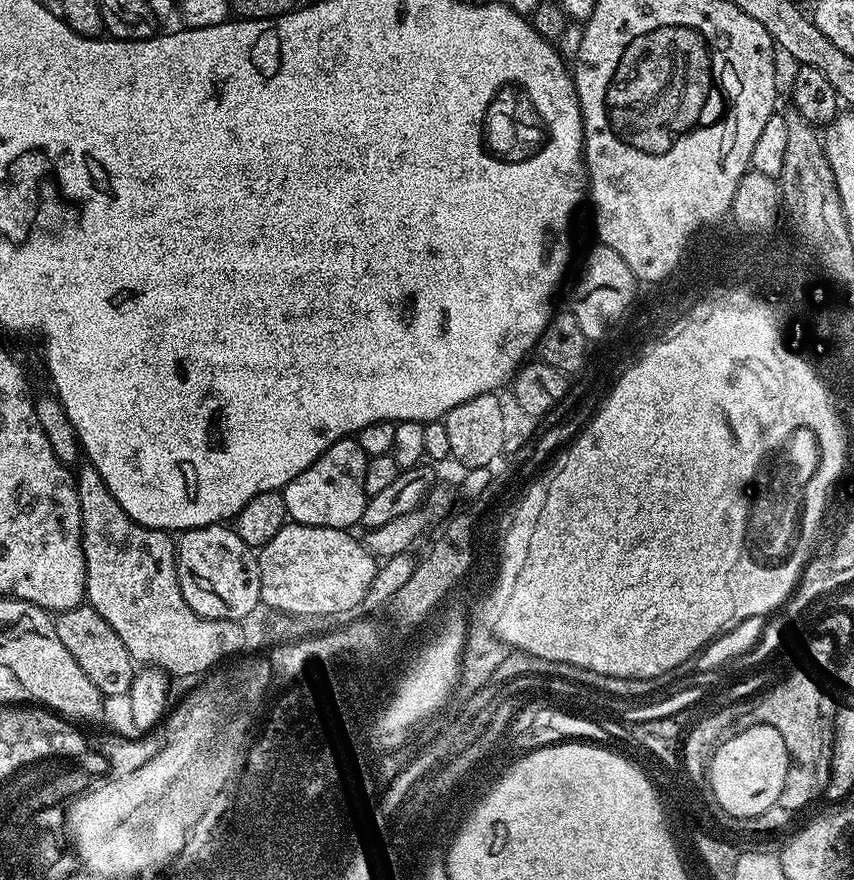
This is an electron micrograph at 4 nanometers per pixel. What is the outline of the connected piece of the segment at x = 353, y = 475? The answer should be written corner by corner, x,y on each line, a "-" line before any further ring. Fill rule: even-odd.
345,438
331,444
314,463
306,466
306,470
302,470
302,474
298,474
298,478
291,480
282,490
289,521
306,526
342,528
345,530
351,529
353,527
351,524
359,525
362,510
366,510
366,502
369,498
368,491
364,488
366,466
369,459
370,457
364,452
356,438

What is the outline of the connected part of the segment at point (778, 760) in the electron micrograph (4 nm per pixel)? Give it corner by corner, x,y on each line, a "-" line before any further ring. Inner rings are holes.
756,724
752,728
741,728
733,731
728,740
722,742
722,746
718,746
718,750
708,763
707,782
711,789
711,799
716,808
725,817
737,816
741,822
747,822
778,804
787,773
788,751
786,744
782,742
782,736
778,734
778,730
774,730
774,726

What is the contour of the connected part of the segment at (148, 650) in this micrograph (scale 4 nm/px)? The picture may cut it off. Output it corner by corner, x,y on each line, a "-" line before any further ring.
81,463
75,478
84,535
86,600
114,626
133,661
162,668
173,677
196,676
234,655
244,644
241,625
235,620
200,617
183,598
176,567
177,541
165,529
134,522
92,464

